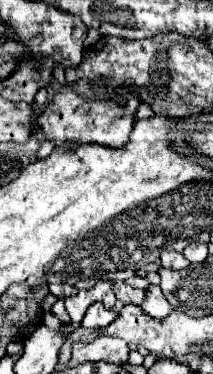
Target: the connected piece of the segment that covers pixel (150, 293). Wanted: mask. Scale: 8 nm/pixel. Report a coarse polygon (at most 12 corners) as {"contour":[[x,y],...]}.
{"contour":[[158,286],[146,288],[142,310],[154,318],[172,312]]}

